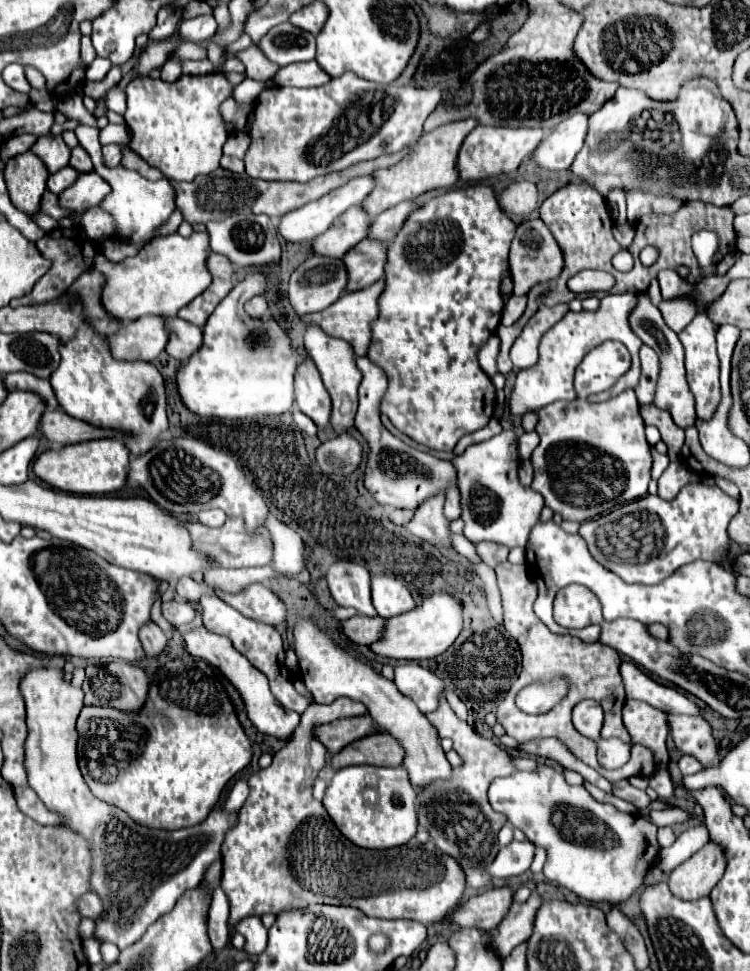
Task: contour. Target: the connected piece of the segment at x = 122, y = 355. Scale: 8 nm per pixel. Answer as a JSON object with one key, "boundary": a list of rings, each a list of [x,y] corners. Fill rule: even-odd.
{"boundary":[[[146,315],[126,323],[118,335],[108,337],[108,343],[118,359],[154,361],[166,349],[168,339],[170,333],[166,329],[166,317]]]}

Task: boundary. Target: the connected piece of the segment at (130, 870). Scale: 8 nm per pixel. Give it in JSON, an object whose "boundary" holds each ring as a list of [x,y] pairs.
{"boundary":[[[38,667],[22,677],[20,691],[26,703],[26,767],[30,787],[50,811],[66,817],[66,827],[86,837],[94,859],[92,889],[102,897],[106,907],[104,917],[96,921],[96,939],[126,949],[152,923],[170,913],[188,889],[202,883],[208,867],[220,859],[220,845],[226,831],[236,823],[236,815],[210,811],[202,823],[176,831],[136,823],[122,809],[96,799],[78,769],[76,719],[84,707],[82,687],[68,683],[62,669]]]}

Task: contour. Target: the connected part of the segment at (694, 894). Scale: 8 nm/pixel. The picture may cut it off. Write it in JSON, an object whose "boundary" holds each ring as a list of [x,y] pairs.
{"boundary":[[[708,841],[698,853],[686,859],[670,875],[670,891],[686,901],[706,897],[722,879],[726,869],[726,853],[714,841]]]}

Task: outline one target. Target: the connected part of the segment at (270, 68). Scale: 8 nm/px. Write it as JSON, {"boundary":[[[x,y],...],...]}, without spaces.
{"boundary":[[[256,45],[246,49],[244,53],[238,53],[238,59],[246,65],[248,77],[256,81],[270,81],[280,69],[276,63],[270,63],[270,59],[266,59]]]}

